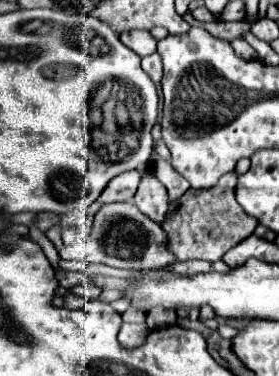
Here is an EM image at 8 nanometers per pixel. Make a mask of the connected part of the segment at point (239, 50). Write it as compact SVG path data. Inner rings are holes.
M235 39L231 45L233 45L233 49L235 49L235 53L239 57L243 57L243 59L257 59L257 51L245 39Z

